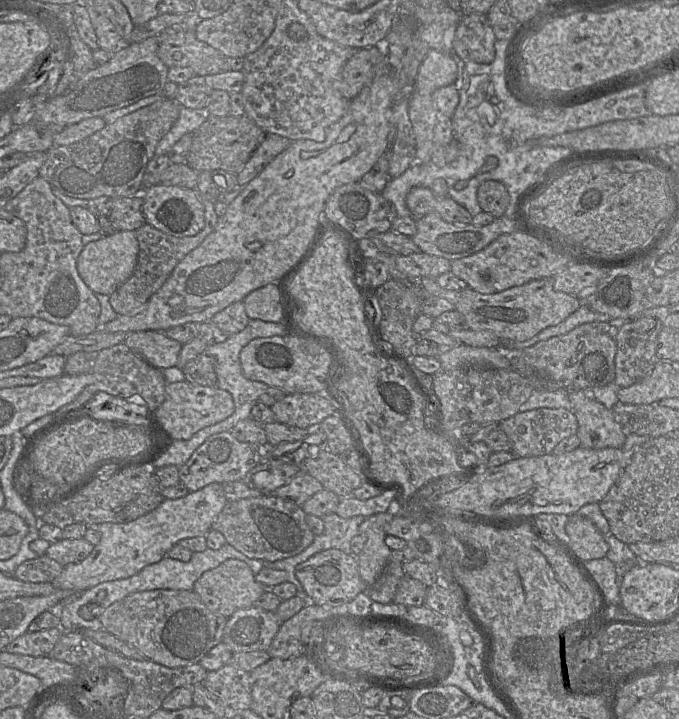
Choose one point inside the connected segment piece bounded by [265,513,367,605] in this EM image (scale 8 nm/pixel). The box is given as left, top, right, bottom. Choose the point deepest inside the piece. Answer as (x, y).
(338, 533)

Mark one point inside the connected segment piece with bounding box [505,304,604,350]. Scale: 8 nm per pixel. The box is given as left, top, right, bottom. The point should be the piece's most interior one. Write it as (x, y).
(584, 315)

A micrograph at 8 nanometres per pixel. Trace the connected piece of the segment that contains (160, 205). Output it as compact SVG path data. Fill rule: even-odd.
M158 184L143 191L142 212L146 223L156 229L176 237L194 236L205 225L204 206L196 189Z

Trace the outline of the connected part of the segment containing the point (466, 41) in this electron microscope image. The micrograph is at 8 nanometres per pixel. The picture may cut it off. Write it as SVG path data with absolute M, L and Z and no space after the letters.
M485 14L463 15L454 33L452 54L464 61L491 63L495 58L495 41Z

